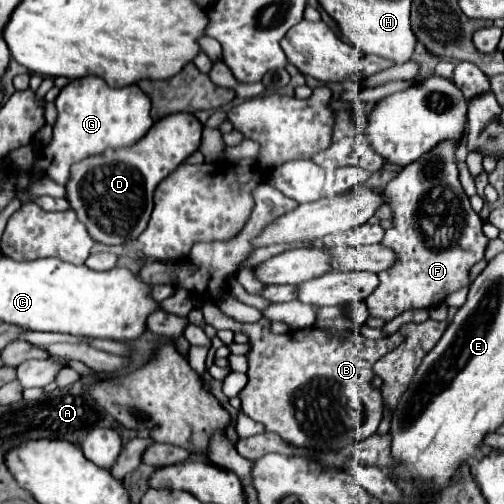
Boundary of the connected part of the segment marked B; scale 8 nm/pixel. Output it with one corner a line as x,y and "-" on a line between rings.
203,304
201,312
205,322
215,330
225,326
249,336
251,350
245,354
249,382
239,398
243,402
243,414
265,424
269,432
279,434
293,446
335,452
377,432
383,398
373,386
373,364
379,356
395,350
403,342
403,334
395,332
383,340
369,340
355,330
335,328
305,328
275,334
267,318
255,324
243,324
225,316
215,304

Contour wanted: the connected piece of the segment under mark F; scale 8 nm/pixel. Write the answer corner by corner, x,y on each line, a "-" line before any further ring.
443,140
433,150
425,152
415,164
407,164
385,188
383,192
389,198
389,206
393,208
393,228
385,232
383,246
395,250
397,262
389,270
379,274
379,286
375,292
365,300
369,314
377,318
391,320
403,310
411,308
433,308
435,304
443,302
451,292
469,286
469,268
483,260
483,252
487,246
487,236
483,234
481,226
483,220
471,208
469,198
465,196
459,184
459,172
455,164
455,150
459,140

